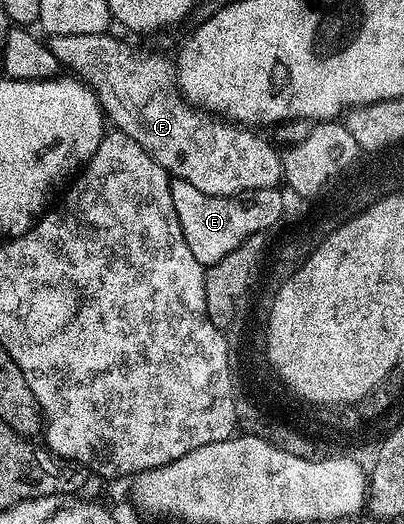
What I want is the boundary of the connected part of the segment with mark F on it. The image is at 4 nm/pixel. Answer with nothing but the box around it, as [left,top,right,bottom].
[47,32,284,196]

